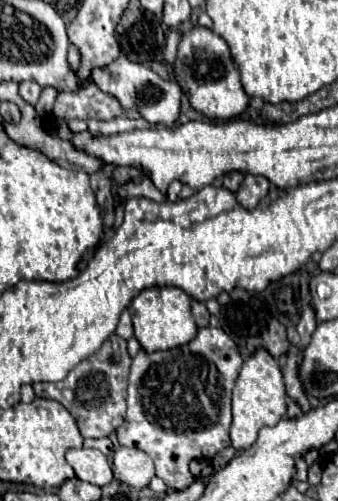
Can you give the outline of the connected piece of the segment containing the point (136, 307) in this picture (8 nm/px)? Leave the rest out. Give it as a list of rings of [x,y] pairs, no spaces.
[[[170,286],[146,288],[132,300],[128,310],[130,310],[132,322],[134,322],[134,338],[140,342],[144,352],[152,354],[158,350],[178,348],[178,346],[188,344],[196,336],[198,326],[190,312],[190,302],[192,302],[192,298],[184,290],[170,288]]]

